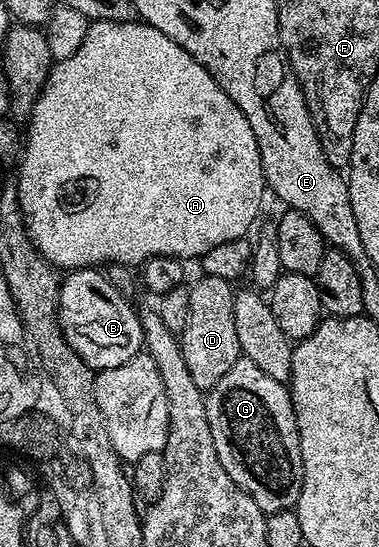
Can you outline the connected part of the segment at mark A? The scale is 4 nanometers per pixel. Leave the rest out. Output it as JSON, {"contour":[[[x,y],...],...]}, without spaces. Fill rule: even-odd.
{"contour":[[[137,19],[128,22],[93,21],[76,54],[72,54],[72,58],[57,61],[51,67],[50,76],[42,93],[36,98],[26,126],[26,153],[22,156],[16,179],[18,205],[30,240],[38,248],[39,254],[59,270],[98,268],[109,264],[141,266],[153,256],[175,256],[183,262],[189,262],[193,256],[194,259],[200,258],[208,254],[212,246],[220,246],[220,242],[243,239],[258,216],[262,195],[268,192],[260,162],[260,146],[240,106],[236,106],[236,102],[224,94],[216,78],[212,78],[212,74],[208,74],[208,70],[204,70],[204,66],[200,66],[200,62],[196,62],[188,50],[172,42],[168,34],[160,34],[160,30],[151,24]]]}

